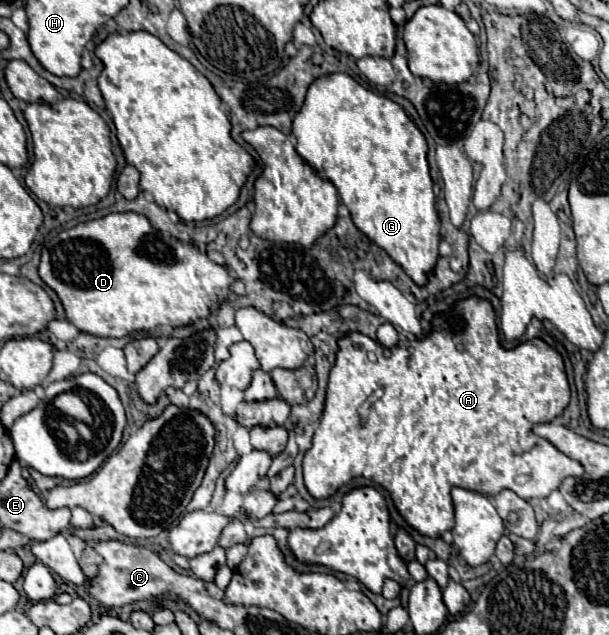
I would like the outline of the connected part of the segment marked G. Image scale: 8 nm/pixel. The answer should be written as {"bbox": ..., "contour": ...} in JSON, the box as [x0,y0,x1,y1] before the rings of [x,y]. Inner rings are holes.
{"bbox":[293,73,441,285],"contour":[[[345,73],[317,79],[303,103],[303,111],[295,117],[293,135],[297,137],[297,153],[327,177],[339,191],[343,205],[349,209],[355,227],[369,237],[371,243],[387,251],[387,255],[419,285],[427,285],[427,275],[439,259],[441,223],[435,207],[433,181],[429,177],[427,141],[401,105],[389,97],[377,95]]]}

